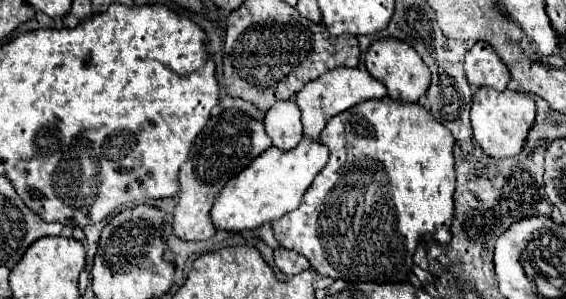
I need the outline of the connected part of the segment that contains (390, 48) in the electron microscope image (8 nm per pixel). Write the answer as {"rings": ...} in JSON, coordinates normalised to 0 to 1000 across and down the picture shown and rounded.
{"rings":[[[677,124],[659,137],[645,177],[645,224],[659,258],[666,258],[684,291],[684,318],[698,338],[733,344],[751,311],[761,264],[758,224],[744,204],[737,171],[701,124]]]}

